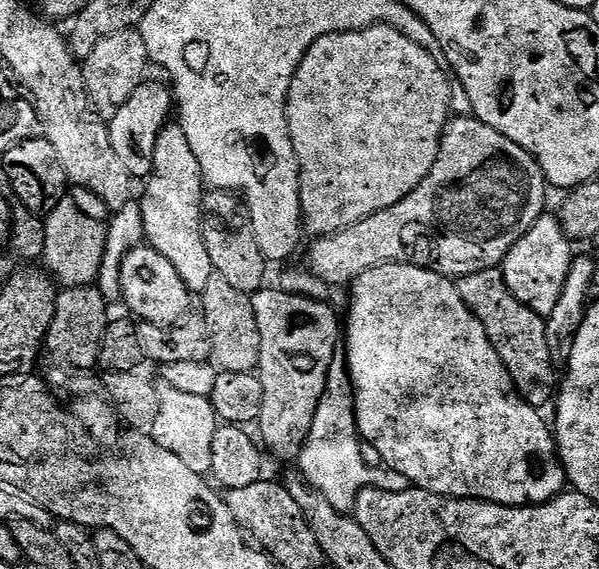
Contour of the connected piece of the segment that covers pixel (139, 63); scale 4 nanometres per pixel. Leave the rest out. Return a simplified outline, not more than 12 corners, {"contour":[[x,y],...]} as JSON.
{"contour":[[129,28],[96,42],[82,77],[103,120],[147,79],[148,46]]}

